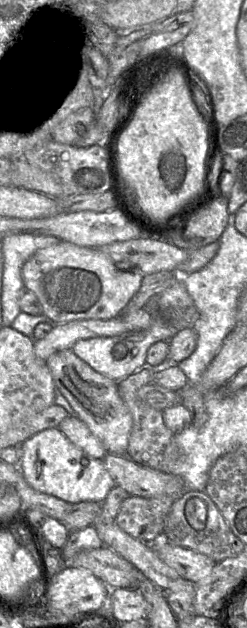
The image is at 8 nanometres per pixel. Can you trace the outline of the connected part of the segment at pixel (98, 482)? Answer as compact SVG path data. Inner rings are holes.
M58 428L42 430L21 445L19 469L26 482L36 491L55 496L68 504L84 501L102 503L115 483L102 459L89 457Z

